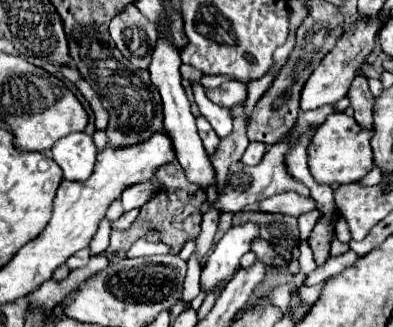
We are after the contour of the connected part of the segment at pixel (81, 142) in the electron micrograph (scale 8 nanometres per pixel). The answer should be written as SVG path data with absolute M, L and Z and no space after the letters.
M78 132L78 134L68 134L66 138L60 138L52 146L52 158L54 162L62 168L66 180L86 180L96 162L98 148L92 140L90 134Z

